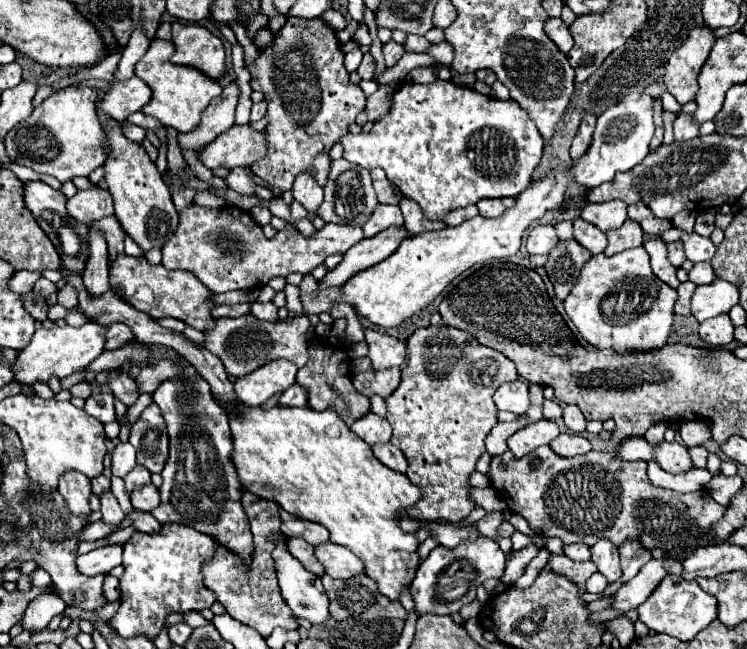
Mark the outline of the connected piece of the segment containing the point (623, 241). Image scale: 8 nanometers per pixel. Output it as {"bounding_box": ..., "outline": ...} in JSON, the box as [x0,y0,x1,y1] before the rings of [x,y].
{"bounding_box":[603,219,643,257],"outline":[[[627,219],[619,229],[609,231],[607,239],[609,239],[609,245],[605,247],[603,253],[611,257],[611,255],[615,255],[619,251],[643,245],[643,229],[641,229],[641,225],[637,221]]]}

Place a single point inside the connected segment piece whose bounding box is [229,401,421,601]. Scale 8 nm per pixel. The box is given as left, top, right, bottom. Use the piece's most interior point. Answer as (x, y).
(310, 462)

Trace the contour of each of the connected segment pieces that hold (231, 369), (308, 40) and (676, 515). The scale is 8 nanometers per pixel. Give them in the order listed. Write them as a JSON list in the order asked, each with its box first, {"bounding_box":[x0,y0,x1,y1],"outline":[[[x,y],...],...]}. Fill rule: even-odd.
[{"bounding_box":[203,313,309,377],"outline":[[[251,313],[237,319],[215,319],[215,325],[203,331],[205,349],[221,357],[227,373],[235,377],[243,377],[253,369],[257,369],[259,365],[269,363],[273,359],[289,359],[297,367],[303,367],[307,363],[307,339],[305,339],[307,327],[309,327],[309,319],[305,315],[293,317],[291,323],[279,321],[275,325],[267,321],[259,321]]]},{"bounding_box":[249,17,365,191],"outline":[[[287,17],[285,27],[273,39],[273,45],[261,51],[261,57],[253,65],[249,65],[249,71],[253,75],[251,87],[255,91],[263,91],[269,99],[269,123],[265,127],[267,155],[251,165],[251,171],[267,185],[289,191],[299,173],[313,173],[315,181],[321,187],[327,183],[327,173],[331,167],[331,159],[327,155],[329,149],[339,141],[343,133],[349,131],[349,125],[355,121],[359,111],[365,109],[365,93],[359,85],[353,85],[349,81],[349,73],[343,67],[343,53],[339,47],[341,43],[335,31],[323,21]]]},{"bounding_box":[491,447,727,563],"outline":[[[539,447],[521,459],[517,459],[511,451],[505,451],[491,461],[491,485],[507,501],[509,511],[525,517],[529,527],[539,535],[559,537],[565,545],[585,543],[591,547],[599,539],[609,539],[617,547],[625,541],[639,541],[649,551],[661,549],[665,553],[673,553],[675,549],[681,549],[683,553],[675,553],[679,563],[683,563],[703,541],[719,541],[711,537],[711,531],[713,525],[727,513],[727,507],[719,505],[705,489],[679,495],[675,491],[655,487],[647,477],[645,461],[627,463],[611,453],[599,451],[589,451],[569,459],[555,455],[549,447]]]}]

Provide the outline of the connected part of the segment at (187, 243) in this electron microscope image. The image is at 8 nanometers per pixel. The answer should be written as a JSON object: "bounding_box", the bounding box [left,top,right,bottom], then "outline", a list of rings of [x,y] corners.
{"bounding_box":[163,205,363,293],"outline":[[[191,205],[179,217],[179,227],[163,247],[163,265],[167,269],[183,269],[193,273],[213,293],[261,289],[269,279],[287,277],[295,271],[307,275],[321,265],[329,255],[345,253],[351,245],[363,239],[361,227],[327,223],[311,239],[299,231],[279,231],[273,239],[265,239],[261,225],[237,207],[205,209]]]}

